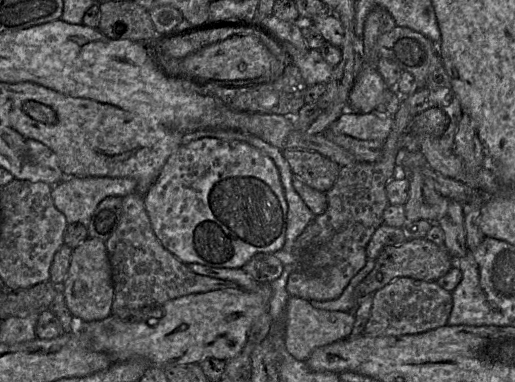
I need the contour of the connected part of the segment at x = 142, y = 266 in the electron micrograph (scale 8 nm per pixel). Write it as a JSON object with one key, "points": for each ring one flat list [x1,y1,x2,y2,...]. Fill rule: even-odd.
{"points":[[134,192,123,197,120,223,106,241,114,299,112,314,120,319,127,316,154,315,165,302,182,296,214,290,243,289,237,283,202,276,191,271,160,243,147,214,144,196]]}

